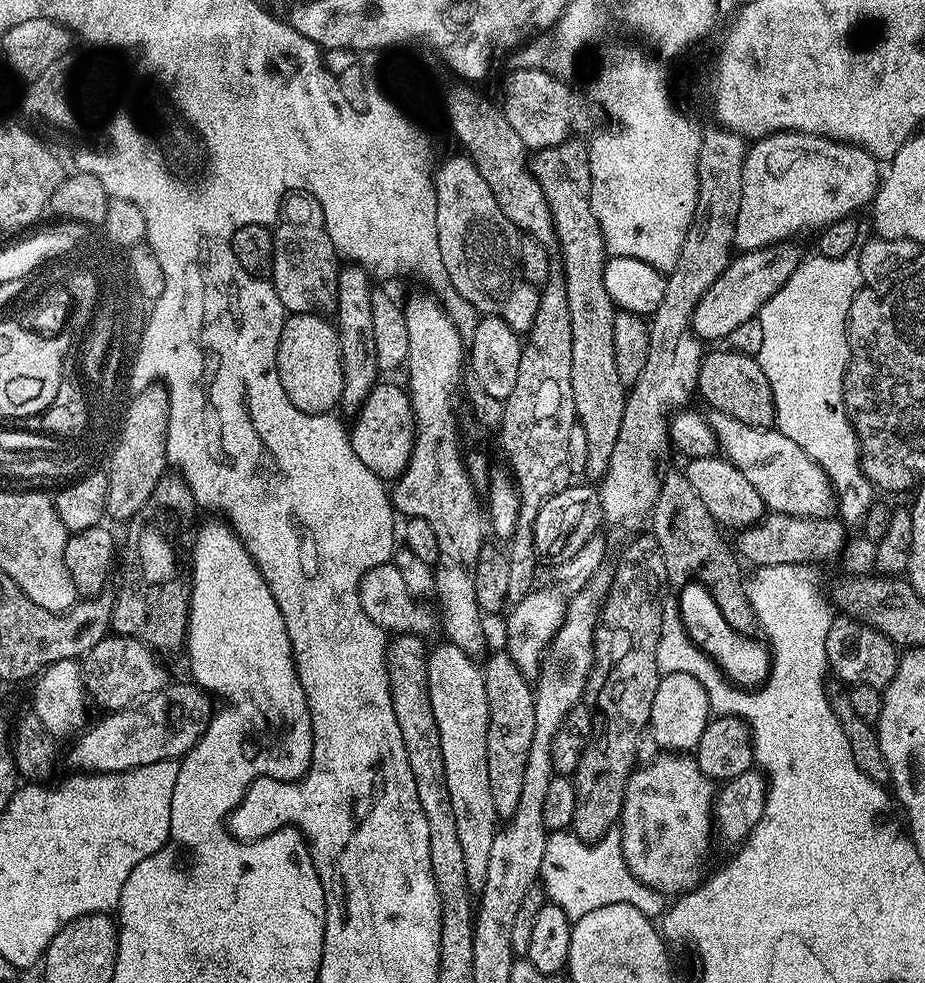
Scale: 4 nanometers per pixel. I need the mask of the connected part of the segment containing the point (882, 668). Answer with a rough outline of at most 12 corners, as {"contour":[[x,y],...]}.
{"contour":[[837,615],[826,634],[831,675],[888,687],[898,648],[861,620]]}

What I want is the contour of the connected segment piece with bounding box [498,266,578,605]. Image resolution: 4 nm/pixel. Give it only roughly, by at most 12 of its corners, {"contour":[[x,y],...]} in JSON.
{"contour":[[539,289],[498,427],[520,496],[508,604],[529,595],[533,524],[568,487],[577,427],[570,304]]}

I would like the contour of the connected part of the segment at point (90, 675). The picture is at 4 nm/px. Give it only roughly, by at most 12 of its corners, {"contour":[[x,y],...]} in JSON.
{"contour":[[109,634],[82,658],[85,693],[108,712],[166,686],[157,653]]}

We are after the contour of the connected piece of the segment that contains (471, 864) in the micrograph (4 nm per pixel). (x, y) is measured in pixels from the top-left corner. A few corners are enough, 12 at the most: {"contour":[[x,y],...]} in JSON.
{"contour":[[441,642],[430,710],[466,882],[479,894],[498,817],[481,665]]}

